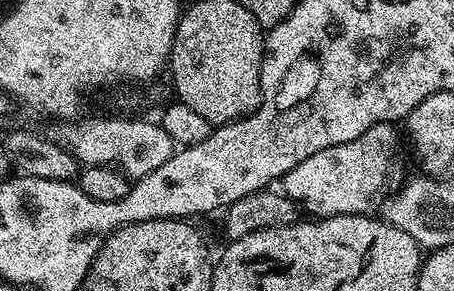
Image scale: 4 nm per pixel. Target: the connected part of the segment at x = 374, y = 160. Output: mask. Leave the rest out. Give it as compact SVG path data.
M393 124L371 126L359 138L319 150L283 177L284 195L317 218L369 214L386 195L385 187L397 172L397 132Z

